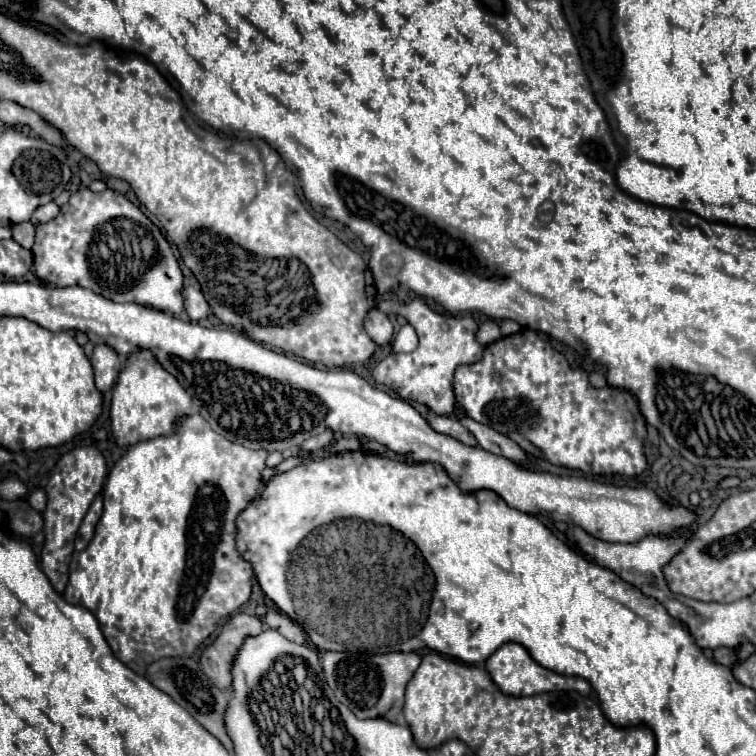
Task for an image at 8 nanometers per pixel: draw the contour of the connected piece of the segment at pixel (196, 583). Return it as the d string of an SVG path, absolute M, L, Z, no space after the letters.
M193 414L187 418L181 418L177 422L177 432L171 436L159 436L153 440L145 440L139 442L135 446L129 446L127 452L123 454L123 458L113 466L107 484L103 488L103 516L97 524L95 530L95 538L91 540L91 544L83 550L83 552L75 552L73 560L71 560L71 572L69 572L69 584L63 592L63 598L69 604L75 606L83 606L87 608L99 622L101 632L107 640L107 644L111 646L113 654L125 664L129 666L133 672L137 674L145 674L145 668L161 658L181 658L181 656L191 656L195 654L203 642L215 632L217 624L229 616L233 616L237 612L237 608L241 608L249 598L251 598L251 588L253 588L253 566L241 558L239 550L235 548L237 542L237 516L259 496L259 492L263 490L263 470L265 470L265 460L267 460L267 452L263 450L251 450L251 448L243 448L241 444L235 444L231 440L227 440L225 436L219 436L209 424L207 420L203 420L203 416Z

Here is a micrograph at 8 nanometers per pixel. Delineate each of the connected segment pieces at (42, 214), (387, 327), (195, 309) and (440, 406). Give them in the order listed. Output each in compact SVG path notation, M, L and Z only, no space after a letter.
M51 202L51 204L43 204L43 206L39 206L39 208L35 210L31 222L33 222L35 226L37 226L37 224L45 224L45 222L53 220L57 214L59 214L59 206L57 206L55 202Z
M373 308L369 314L367 314L367 320L365 320L365 330L367 334L371 336L371 340L377 344L377 346L387 346L393 338L393 324L389 322L389 318L379 312L377 308Z
M187 286L185 290L183 290L183 298L185 298L185 312L189 314L189 318L193 320L193 322L199 322L201 318L207 318L207 314L209 314L209 304L207 304L207 300L203 298L203 294L201 294L201 290L199 288L193 288L193 286Z
M419 298L411 300L405 306L403 316L411 326L415 326L419 346L411 354L387 356L375 366L373 376L379 384L397 392L403 400L415 400L419 404L425 404L435 414L451 414L455 408L455 396L451 388L455 368L461 364L471 364L483 354L483 346L475 340L479 326L471 316L437 314Z

